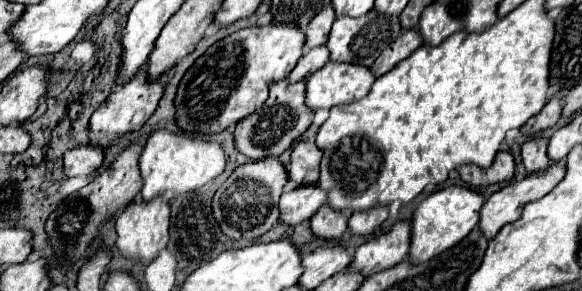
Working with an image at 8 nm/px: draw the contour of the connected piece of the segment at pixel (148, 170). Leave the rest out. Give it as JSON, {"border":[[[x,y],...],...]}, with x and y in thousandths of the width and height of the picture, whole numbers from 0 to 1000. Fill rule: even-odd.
{"border":[[[287,447],[263,454],[263,467],[256,467],[239,543],[246,639],[235,680],[242,694],[256,694],[259,680],[277,667],[304,674],[304,667],[332,660],[352,639],[356,625],[369,619],[383,591],[383,577],[387,577],[383,509],[359,467],[325,467],[318,454],[290,460]]]}

